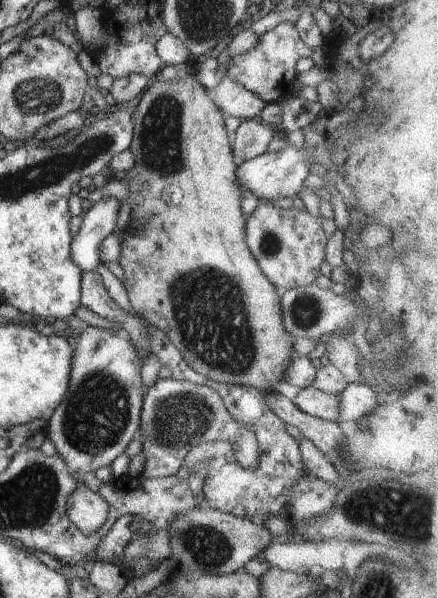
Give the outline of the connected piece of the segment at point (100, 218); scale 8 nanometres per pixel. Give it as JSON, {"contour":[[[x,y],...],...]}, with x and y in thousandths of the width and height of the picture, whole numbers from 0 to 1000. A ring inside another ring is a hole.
{"contour":[[[260,329],[231,331],[187,361],[176,393],[164,396],[160,421],[167,436],[192,453],[212,453],[231,441],[226,410],[240,396],[267,386],[274,336]]]}

